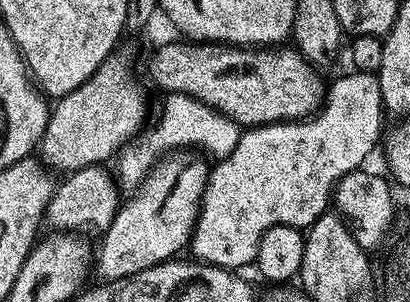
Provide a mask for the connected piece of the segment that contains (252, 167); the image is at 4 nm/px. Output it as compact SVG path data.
M336 80L327 85L324 103L318 111L302 120L279 120L275 124L248 126L241 131L238 146L228 156L219 157L211 165L200 212L192 228L191 255L195 259L219 268L244 270L258 254L262 234L279 224L307 230L318 217L329 211L336 183L346 174L357 171L382 140L380 123L386 119L382 90L372 88L368 100L344 100L348 88Z

